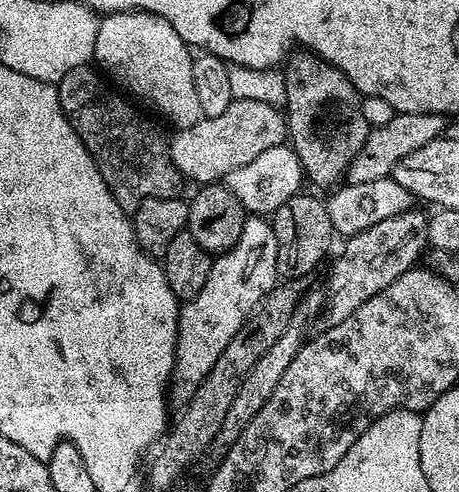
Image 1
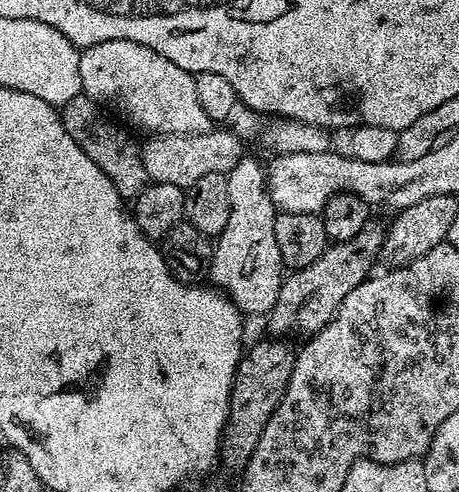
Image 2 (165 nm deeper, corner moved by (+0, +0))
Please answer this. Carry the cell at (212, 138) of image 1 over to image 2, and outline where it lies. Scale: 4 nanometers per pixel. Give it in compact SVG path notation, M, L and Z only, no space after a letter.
M209 130L193 136L183 136L182 134L149 135L147 137L148 141L145 144L143 142L140 148L142 165L146 168L149 181L153 184L170 182L170 186L178 186L187 190L190 186L194 186L194 182L198 182L198 178L202 178L206 174L228 173L240 160L240 157L245 155L246 148L244 148L245 141L235 131L227 131L215 132L215 130Z

